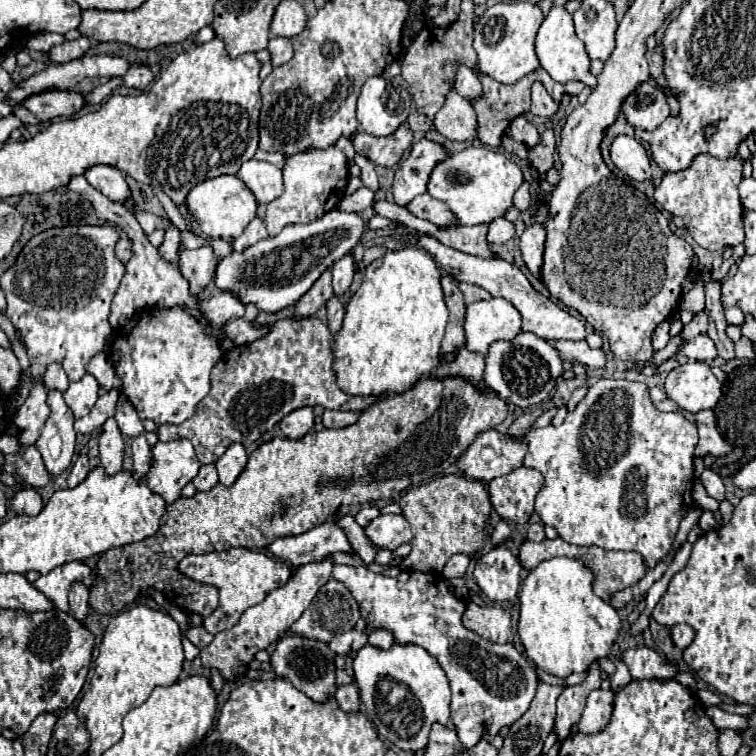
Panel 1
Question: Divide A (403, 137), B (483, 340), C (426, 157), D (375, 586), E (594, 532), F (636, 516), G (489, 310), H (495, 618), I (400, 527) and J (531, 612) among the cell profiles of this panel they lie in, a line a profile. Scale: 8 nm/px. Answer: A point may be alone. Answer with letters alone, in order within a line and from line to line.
A
B G
C
D
E F
H
I
J

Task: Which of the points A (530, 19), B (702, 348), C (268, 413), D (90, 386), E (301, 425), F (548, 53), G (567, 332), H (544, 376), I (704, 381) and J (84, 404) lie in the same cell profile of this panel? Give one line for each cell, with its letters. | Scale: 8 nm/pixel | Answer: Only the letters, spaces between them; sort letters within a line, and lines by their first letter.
A
B
C
D J
E
F
G
H
I

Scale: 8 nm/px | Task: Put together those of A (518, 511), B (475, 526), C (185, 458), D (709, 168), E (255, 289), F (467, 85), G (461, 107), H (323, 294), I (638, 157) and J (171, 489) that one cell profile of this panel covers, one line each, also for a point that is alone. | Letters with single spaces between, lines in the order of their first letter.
A
B
C J
D
E
F
G
H
I

